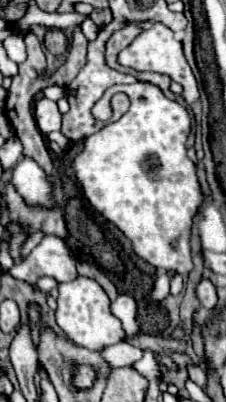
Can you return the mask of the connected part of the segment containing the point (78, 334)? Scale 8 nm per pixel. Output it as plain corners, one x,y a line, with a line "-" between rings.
78,276
72,282
64,282
58,286
58,308
56,308
56,322
64,330
64,334
74,340
78,346
84,346
94,352
102,352
106,346
124,340
122,324
110,312
110,298
102,290
102,286
92,280

